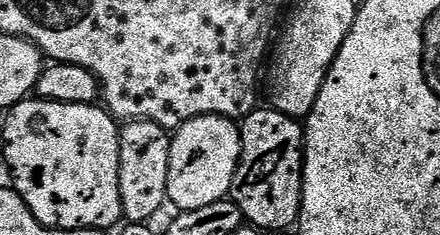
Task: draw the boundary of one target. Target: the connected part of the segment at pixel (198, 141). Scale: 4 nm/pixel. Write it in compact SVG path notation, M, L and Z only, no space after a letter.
M212 113L191 119L175 130L171 137L171 163L167 175L168 200L173 201L174 210L195 211L199 207L208 207L216 201L229 197L229 188L241 158L241 127L232 117L220 117Z

